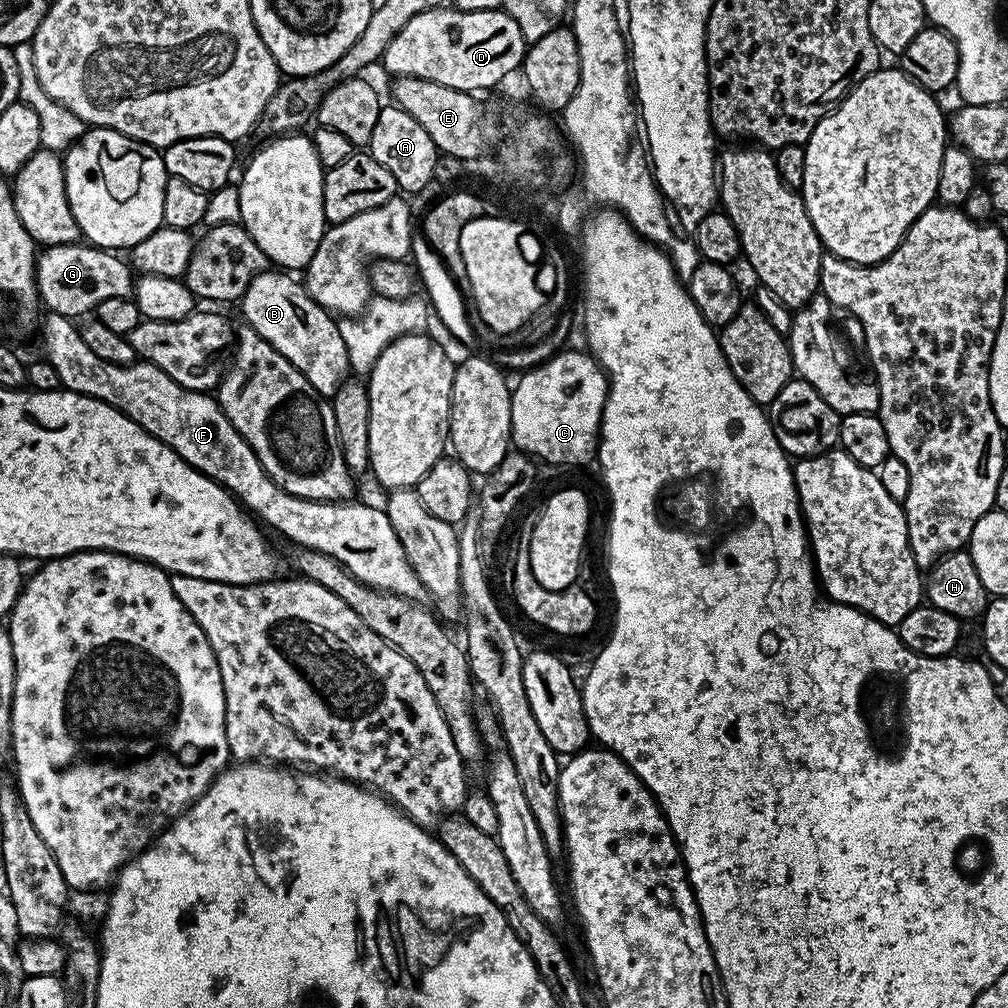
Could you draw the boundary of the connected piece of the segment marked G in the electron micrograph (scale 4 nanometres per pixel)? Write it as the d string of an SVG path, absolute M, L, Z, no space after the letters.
M84 242L47 245L37 255L36 260L36 289L39 301L45 304L48 312L62 314L74 320L77 319L76 316L93 313L98 305L109 298L130 298L135 288L134 272L125 259L123 261L117 256L119 255L113 251L99 249Z

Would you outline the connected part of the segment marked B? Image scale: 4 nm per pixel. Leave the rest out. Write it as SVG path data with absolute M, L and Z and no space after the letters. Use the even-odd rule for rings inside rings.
M265 270L255 275L238 301L244 322L290 361L320 396L330 398L349 375L348 355L339 323L318 306L307 288L282 270Z

